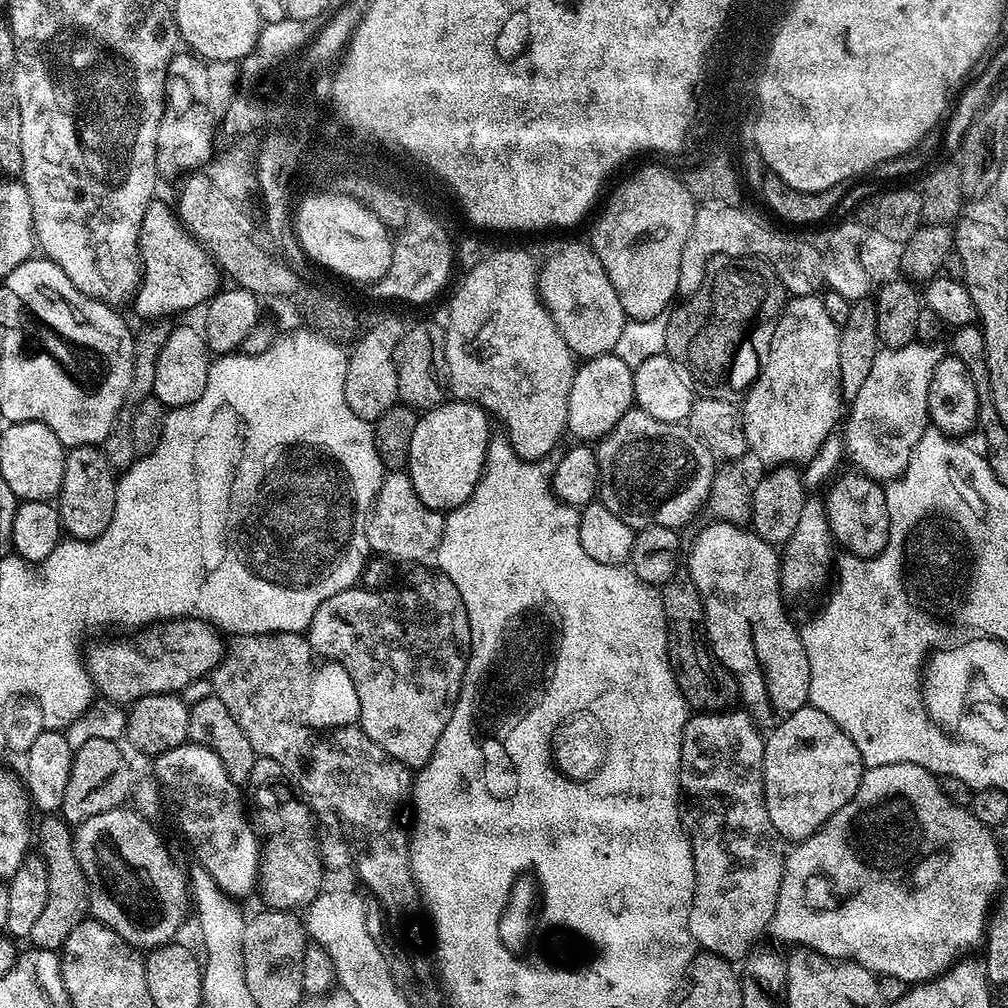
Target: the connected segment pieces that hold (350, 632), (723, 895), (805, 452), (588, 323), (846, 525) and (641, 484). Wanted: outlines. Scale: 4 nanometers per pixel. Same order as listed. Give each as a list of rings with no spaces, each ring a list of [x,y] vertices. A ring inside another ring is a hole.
[[[431,571],[406,581],[401,588],[388,588],[385,592],[376,592],[380,590],[372,586],[357,586],[342,590],[338,594],[334,594],[334,598],[326,598],[326,602],[322,602],[322,606],[318,606],[318,610],[314,610],[314,618],[306,633],[312,651],[317,657],[325,656],[326,659],[341,664],[344,667],[341,669],[353,679],[354,687],[358,692],[358,703],[361,707],[358,727],[370,739],[378,742],[378,746],[382,746],[382,750],[386,750],[386,754],[398,758],[398,762],[402,762],[407,768],[413,770],[423,768],[424,763],[434,754],[434,746],[438,746],[438,738],[442,738],[442,730],[446,730],[446,722],[450,722],[450,718],[454,714],[454,706],[458,702],[458,694],[462,690],[472,645],[470,622],[466,618],[466,606],[462,606],[462,594],[458,594],[458,586],[454,586],[454,582],[450,582],[450,578],[446,578],[443,572]]]
[[[725,710],[722,712],[696,712],[689,715],[686,726],[682,730],[682,746],[680,747],[680,787],[683,795],[688,796],[694,803],[700,804],[704,811],[706,819],[712,823],[712,837],[709,840],[692,840],[692,853],[694,854],[694,874],[696,875],[696,885],[694,886],[694,898],[690,906],[690,918],[688,919],[688,929],[692,935],[693,941],[703,951],[717,952],[722,958],[733,962],[740,962],[745,959],[746,954],[753,951],[756,939],[759,938],[760,932],[756,929],[756,919],[759,918],[760,912],[770,914],[778,902],[778,890],[782,882],[784,873],[784,857],[786,855],[785,841],[781,840],[778,830],[774,830],[774,822],[770,822],[770,814],[766,810],[764,801],[764,741],[765,733],[761,731],[755,720],[748,715],[747,711]]]
[[[819,295],[792,296],[785,303],[784,311],[771,325],[772,337],[768,340],[768,357],[742,403],[745,438],[751,455],[765,460],[768,466],[795,465],[807,462],[822,442],[832,434],[842,420],[840,371],[838,370],[838,338],[840,325],[826,314],[826,306]]]
[[[591,243],[568,244],[558,249],[545,264],[543,261],[538,272],[538,291],[573,354],[591,358],[615,353],[626,317],[622,302],[618,302],[618,294]]]
[[[859,470],[841,471],[827,485],[828,497],[823,497],[828,531],[837,545],[841,544],[853,556],[878,556],[888,541],[890,518],[886,510],[885,485]]]
[[[635,406],[629,408],[626,414],[622,414],[622,418],[618,418],[618,424],[600,439],[594,451],[600,475],[599,503],[604,504],[606,510],[618,514],[618,518],[622,518],[622,522],[626,522],[634,530],[647,528],[650,520],[658,526],[683,529],[683,524],[699,508],[701,511],[705,507],[710,494],[710,482],[718,467],[711,449],[684,424],[658,422],[658,418],[650,418],[650,414]]]

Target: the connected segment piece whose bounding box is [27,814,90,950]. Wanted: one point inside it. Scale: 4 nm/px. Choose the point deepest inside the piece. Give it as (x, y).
(67, 904)

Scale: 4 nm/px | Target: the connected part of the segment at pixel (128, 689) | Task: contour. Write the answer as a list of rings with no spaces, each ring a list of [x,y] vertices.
[[[194,616],[153,624],[133,636],[136,636],[133,640],[100,645],[86,660],[99,695],[121,706],[131,706],[155,692],[183,693],[183,688],[198,683],[203,676],[204,679],[211,677],[226,653],[221,629]]]

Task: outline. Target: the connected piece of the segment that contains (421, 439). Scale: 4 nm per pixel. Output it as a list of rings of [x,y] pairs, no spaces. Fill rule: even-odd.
[[[455,398],[427,409],[417,419],[414,438],[410,438],[406,471],[414,482],[414,494],[418,494],[428,508],[447,514],[474,494],[474,486],[478,486],[488,456],[488,423],[490,417],[484,409]]]

